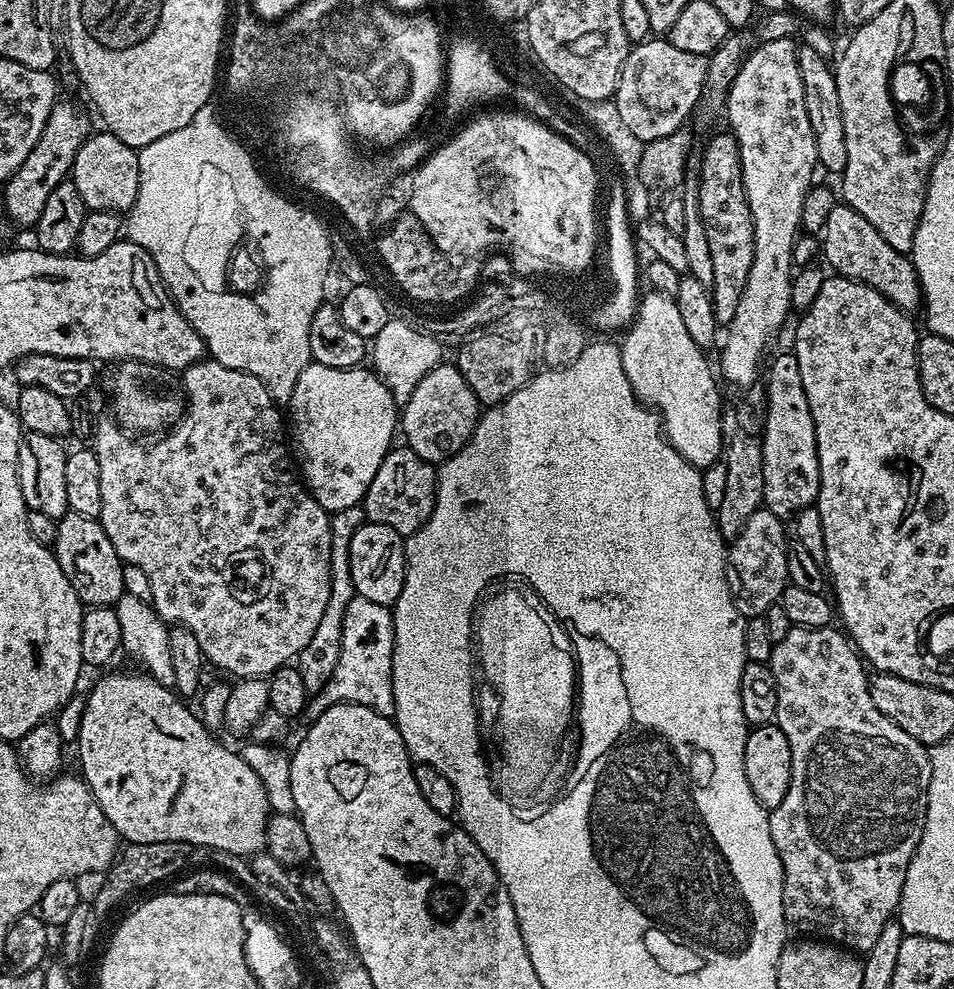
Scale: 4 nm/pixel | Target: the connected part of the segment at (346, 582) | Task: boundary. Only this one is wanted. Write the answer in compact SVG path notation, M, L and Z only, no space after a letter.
M363 507L342 510L331 517L332 521L332 581L330 582L330 602L326 602L326 610L322 614L322 622L314 629L310 642L300 651L298 667L302 674L302 682L306 682L306 690L310 694L320 692L326 682L330 682L330 674L334 674L334 666L338 666L338 654L342 650L342 618L346 618L346 606L356 596L354 582L350 578L350 538L354 538L354 530L366 522Z

